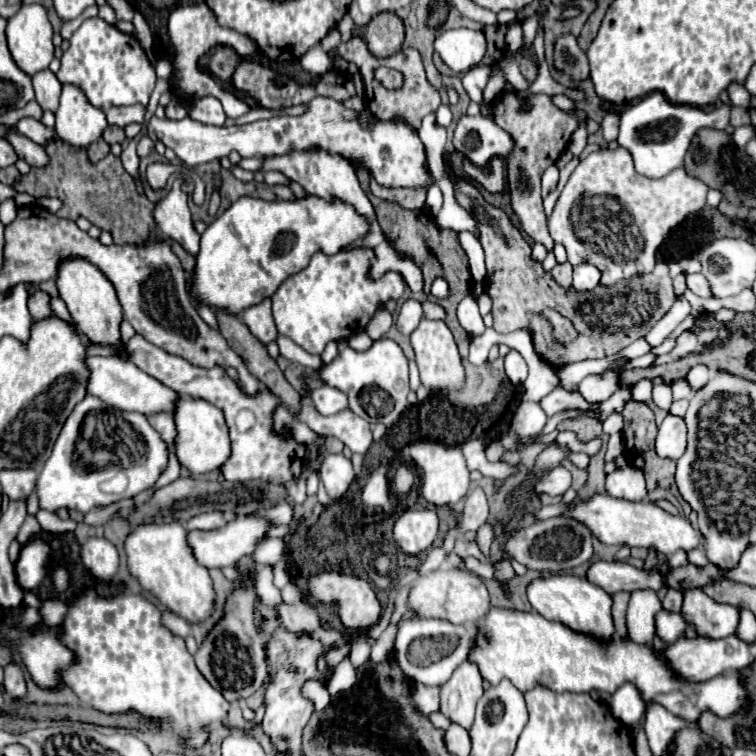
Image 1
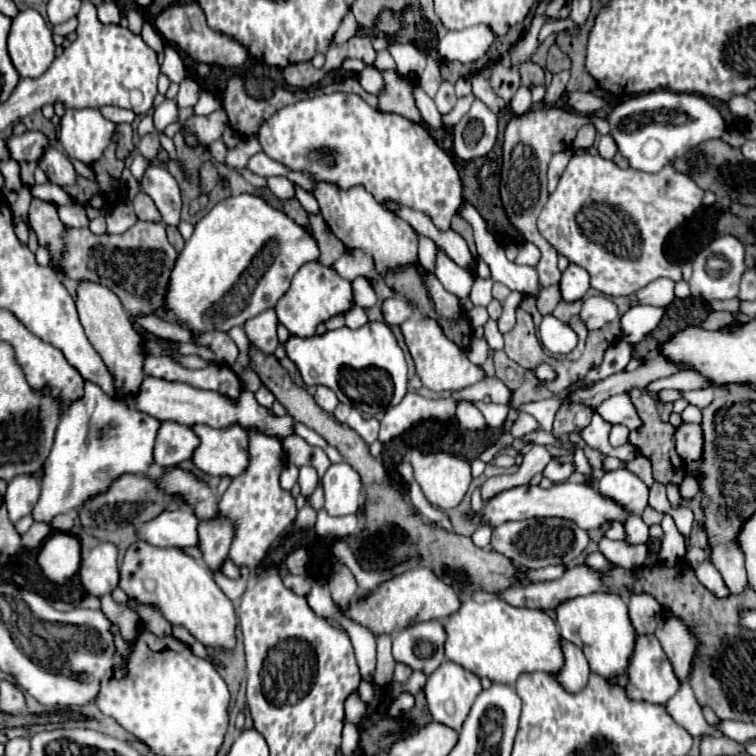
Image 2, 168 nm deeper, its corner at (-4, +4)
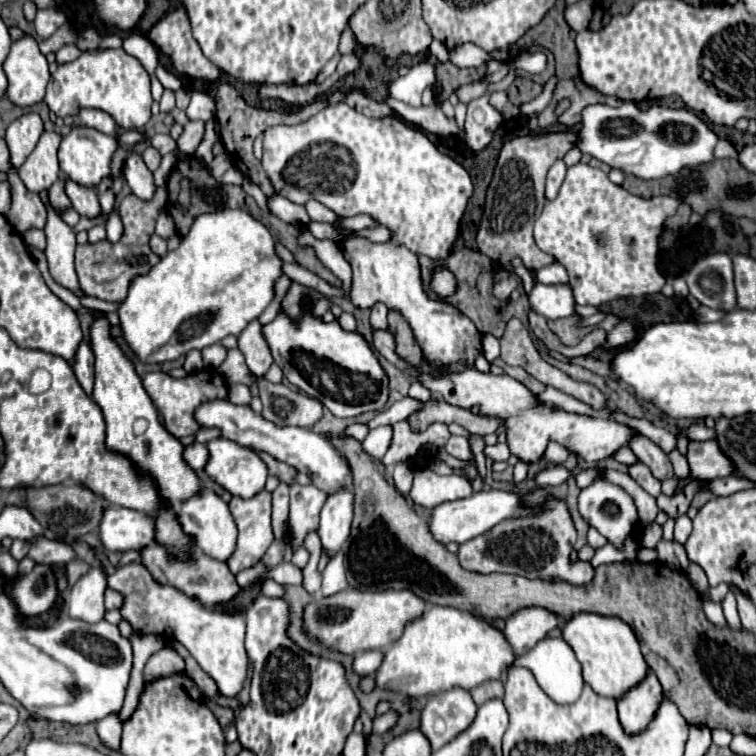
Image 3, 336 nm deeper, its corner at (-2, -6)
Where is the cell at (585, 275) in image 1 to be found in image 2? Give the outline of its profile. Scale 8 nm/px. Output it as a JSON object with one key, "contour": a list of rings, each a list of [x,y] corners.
{"contour":[[[570,264],[562,272],[558,286],[560,286],[560,294],[562,294],[564,302],[576,302],[576,300],[582,300],[586,290],[590,288],[590,276],[584,268]]]}

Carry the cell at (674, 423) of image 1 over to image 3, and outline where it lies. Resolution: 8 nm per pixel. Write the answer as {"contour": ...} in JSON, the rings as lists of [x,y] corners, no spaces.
{"contour":[[[714,440],[690,442],[686,458],[694,478],[712,480],[712,478],[730,476],[730,462],[722,458],[722,452],[718,450],[718,444]]]}

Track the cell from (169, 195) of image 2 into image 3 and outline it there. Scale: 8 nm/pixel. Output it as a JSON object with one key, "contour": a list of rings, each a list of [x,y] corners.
{"contour":[[[136,152],[130,154],[130,158],[126,160],[126,166],[124,166],[124,178],[126,178],[132,194],[136,194],[140,200],[150,202],[154,198],[154,192],[156,192],[154,176],[142,162],[140,154],[136,154]]]}

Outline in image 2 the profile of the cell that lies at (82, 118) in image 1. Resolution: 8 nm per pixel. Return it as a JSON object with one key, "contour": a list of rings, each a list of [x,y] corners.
{"contour":[[[66,108],[66,114],[60,120],[58,140],[70,158],[94,164],[108,148],[114,130],[116,124],[106,120],[100,110]]]}

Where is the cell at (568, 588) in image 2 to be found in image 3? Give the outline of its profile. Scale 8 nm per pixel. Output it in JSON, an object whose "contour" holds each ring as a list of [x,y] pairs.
{"contour":[[[530,606],[514,612],[506,620],[506,638],[510,638],[510,644],[514,650],[518,650],[518,656],[532,650],[550,630],[554,630],[560,624],[560,616],[548,608]]]}

